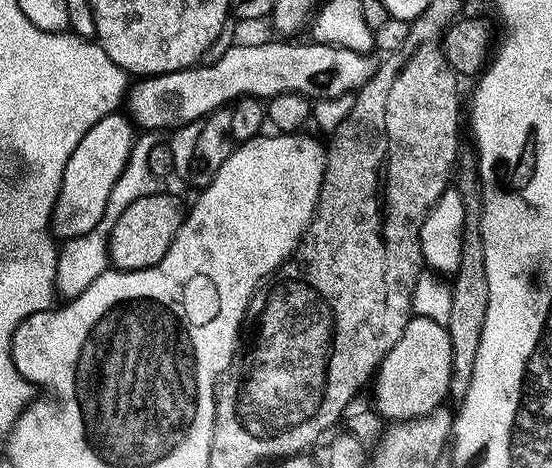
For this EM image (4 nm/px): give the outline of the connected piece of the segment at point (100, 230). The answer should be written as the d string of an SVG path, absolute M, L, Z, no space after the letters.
M144 131L138 135L134 141L134 146L131 154L126 162L126 166L119 176L116 184L112 188L112 192L108 198L104 216L99 220L99 224L87 234L75 237L72 240L64 241L57 253L56 262L56 282L54 289L56 293L65 300L70 300L78 297L95 280L104 273L109 266L109 238L111 230L114 229L115 222L118 221L119 215L123 214L127 206L141 197L147 197L151 194L160 191L160 179L155 178L148 167L147 158L149 150L156 143L154 133L152 131Z

